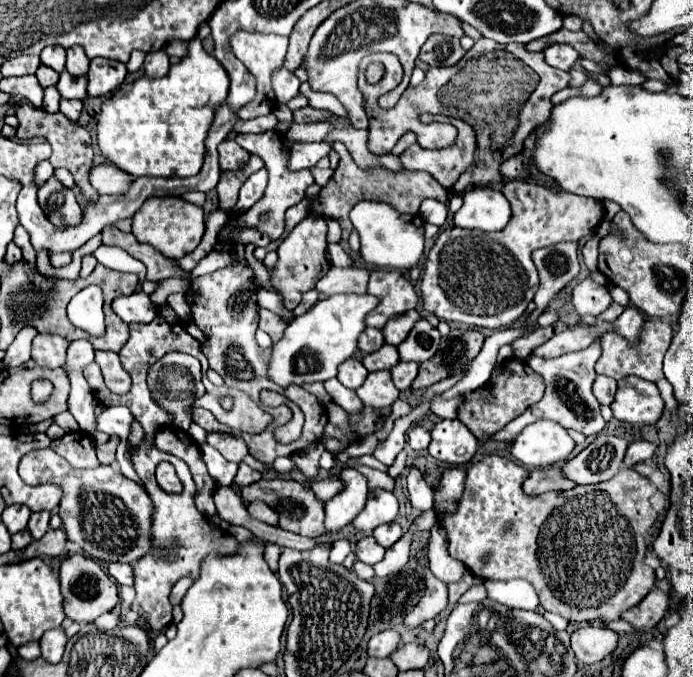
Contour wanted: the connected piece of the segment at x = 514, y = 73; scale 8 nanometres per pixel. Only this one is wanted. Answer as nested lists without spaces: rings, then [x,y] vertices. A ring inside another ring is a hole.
[[[496,43],[496,49],[492,53],[480,53],[480,57],[462,57],[460,63],[452,67],[430,67],[426,73],[426,79],[416,89],[406,89],[406,93],[400,97],[400,101],[394,105],[394,109],[380,109],[374,101],[368,101],[368,141],[370,149],[376,155],[386,155],[394,149],[398,139],[406,131],[416,131],[417,143],[424,149],[444,149],[450,147],[456,141],[456,127],[450,123],[423,124],[419,121],[419,115],[431,113],[432,115],[452,115],[468,121],[478,137],[478,149],[476,149],[476,165],[470,171],[464,171],[460,175],[460,181],[456,181],[448,193],[464,193],[468,187],[492,187],[496,183],[502,183],[500,165],[518,155],[522,149],[522,139],[518,139],[518,133],[532,133],[536,129],[536,123],[544,121],[544,109],[550,109],[550,99],[556,91],[570,85],[570,73],[550,67],[544,61],[544,55],[530,53],[520,43]],[[534,81],[532,97],[524,101],[524,87],[530,87]]]

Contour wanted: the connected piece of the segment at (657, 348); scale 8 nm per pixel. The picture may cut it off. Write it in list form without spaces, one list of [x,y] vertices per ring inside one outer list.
[[[646,321],[644,329],[642,329],[642,343],[636,347],[632,347],[626,339],[622,339],[616,333],[604,333],[600,339],[604,345],[604,351],[596,363],[596,373],[614,377],[616,381],[626,375],[636,375],[646,381],[658,381],[662,377],[662,357],[670,345],[672,333],[674,333],[672,327],[664,321]]]

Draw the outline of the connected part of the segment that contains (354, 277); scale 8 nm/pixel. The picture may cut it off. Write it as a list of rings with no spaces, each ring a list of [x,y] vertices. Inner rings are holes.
[[[330,267],[330,271],[316,283],[316,289],[318,289],[320,299],[330,297],[332,293],[344,293],[344,291],[364,293],[368,275],[370,275],[370,271],[366,271],[366,269]]]

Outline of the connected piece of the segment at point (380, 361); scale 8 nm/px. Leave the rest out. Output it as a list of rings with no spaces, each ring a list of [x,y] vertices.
[[[382,345],[378,351],[374,353],[368,353],[364,359],[362,359],[364,367],[368,371],[378,371],[378,369],[392,369],[396,363],[398,363],[398,349],[392,347],[392,345]]]

